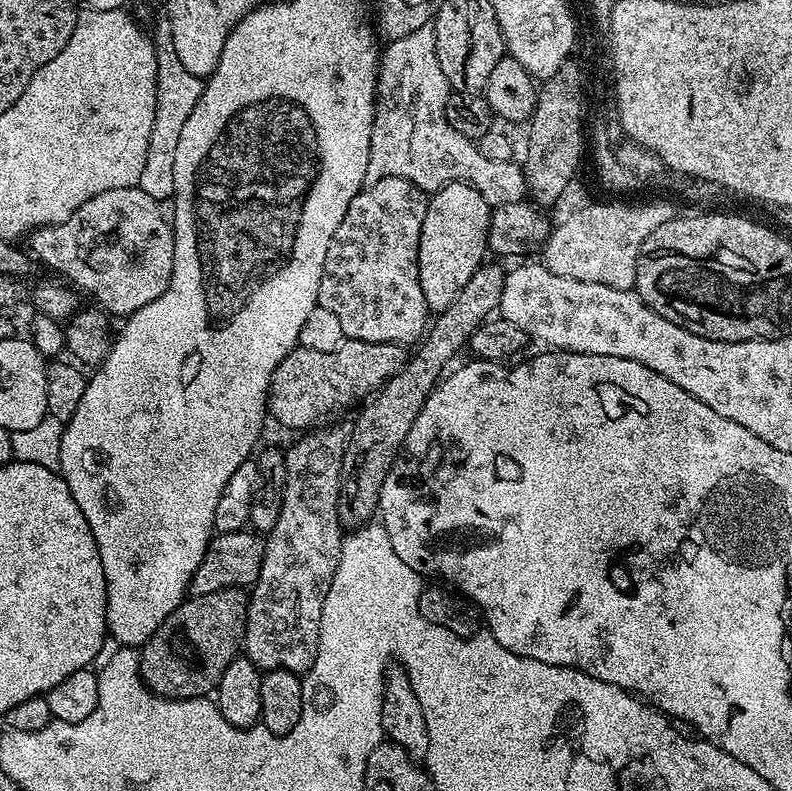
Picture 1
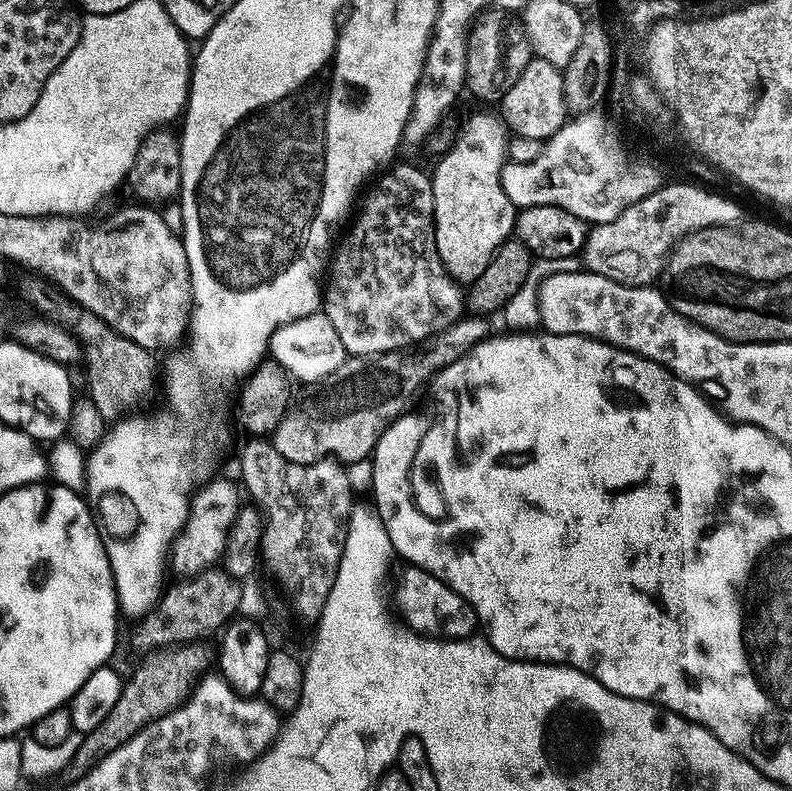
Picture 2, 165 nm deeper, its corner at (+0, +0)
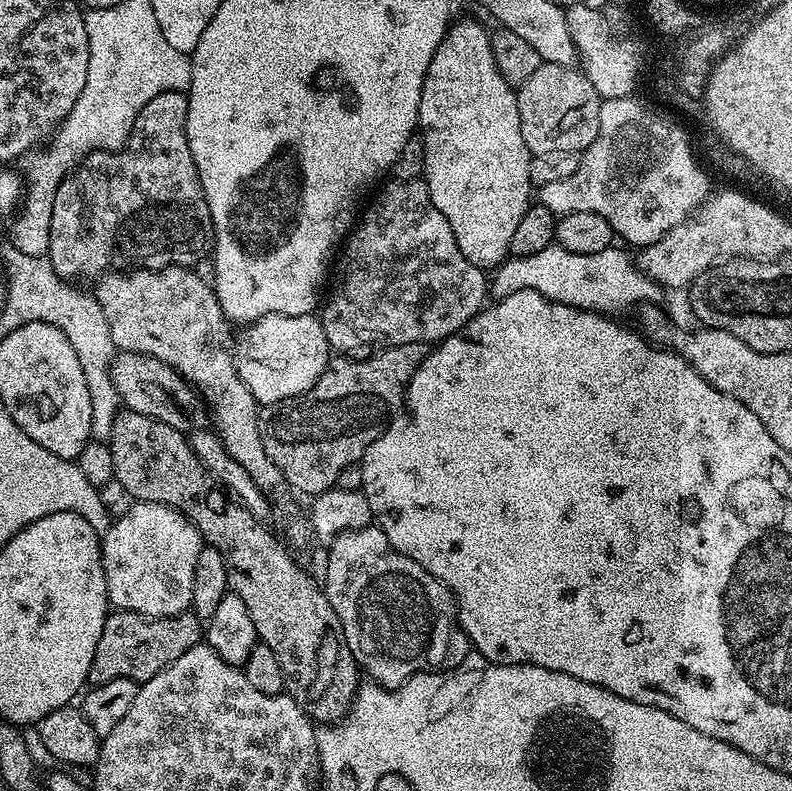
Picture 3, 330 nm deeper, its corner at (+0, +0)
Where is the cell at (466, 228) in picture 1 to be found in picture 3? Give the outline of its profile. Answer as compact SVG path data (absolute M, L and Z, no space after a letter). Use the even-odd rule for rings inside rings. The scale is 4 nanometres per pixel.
M453 23L448 31L444 34L444 41L438 46L438 50L434 54L434 58L430 62L430 66L426 70L426 78L422 86L422 94L420 95L420 115L418 124L421 129L428 128L422 133L424 142L424 171L422 173L422 183L428 187L430 198L434 202L434 206L438 206L438 210L442 210L442 214L446 218L446 222L450 222L450 230L454 230L454 238L458 242L458 250L462 250L462 254L474 266L485 270L495 269L497 266L509 259L510 238L514 238L514 230L518 230L518 222L522 222L522 214L530 207L530 199L528 200L528 191L533 187L530 182L530 170L528 162L530 153L526 142L522 138L522 130L520 129L520 119L518 118L518 102L516 101L516 92L513 85L506 82L506 78L502 78L502 74L498 70L498 66L494 62L494 54L492 53L492 38L489 29L484 29L480 24L456 24Z

